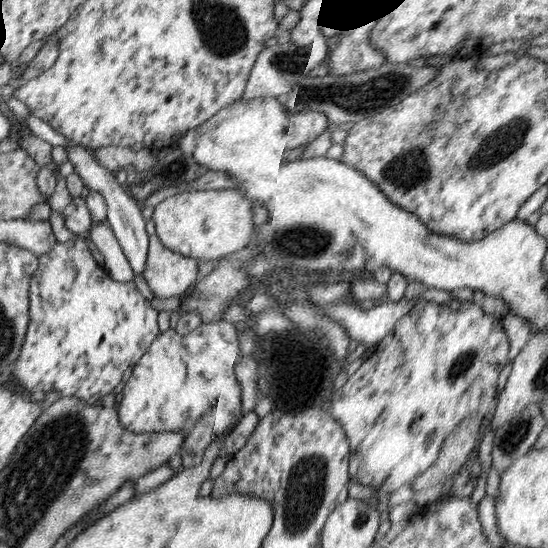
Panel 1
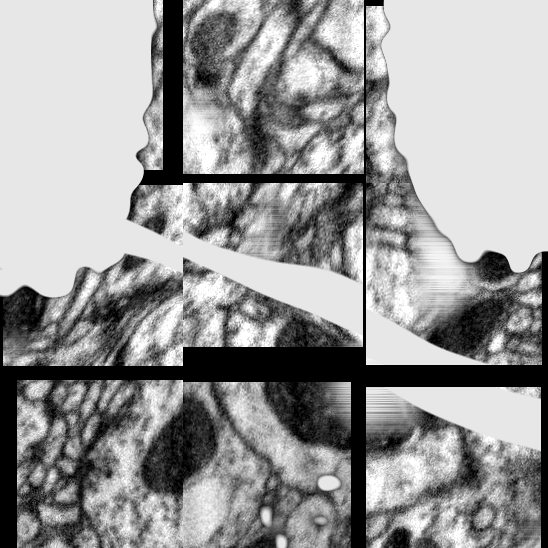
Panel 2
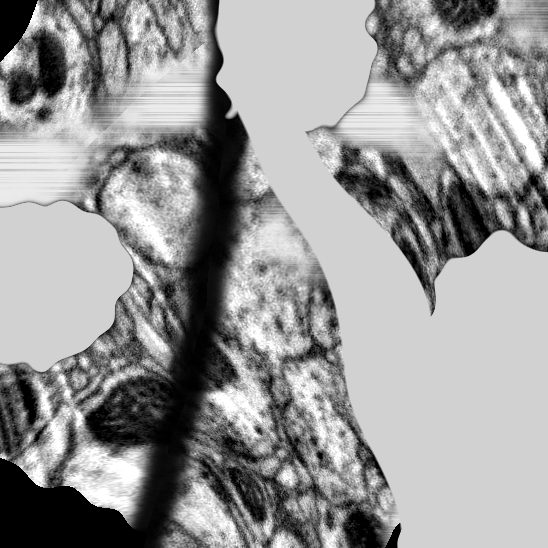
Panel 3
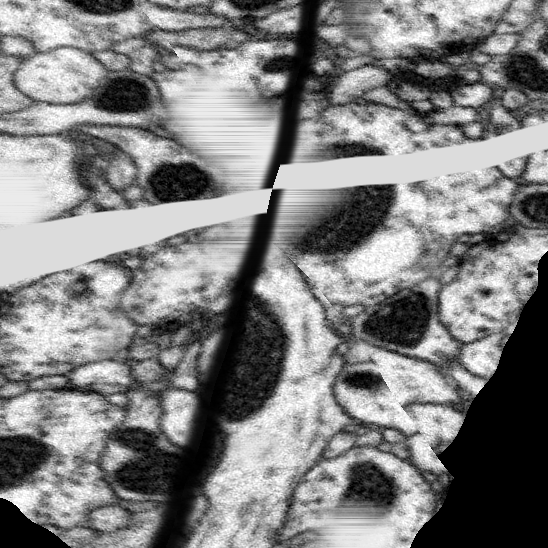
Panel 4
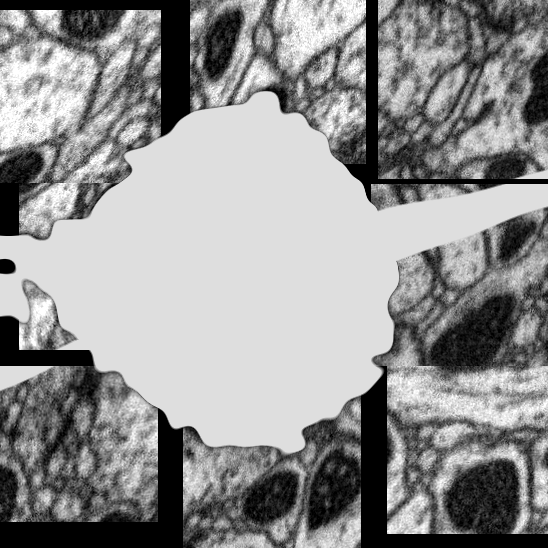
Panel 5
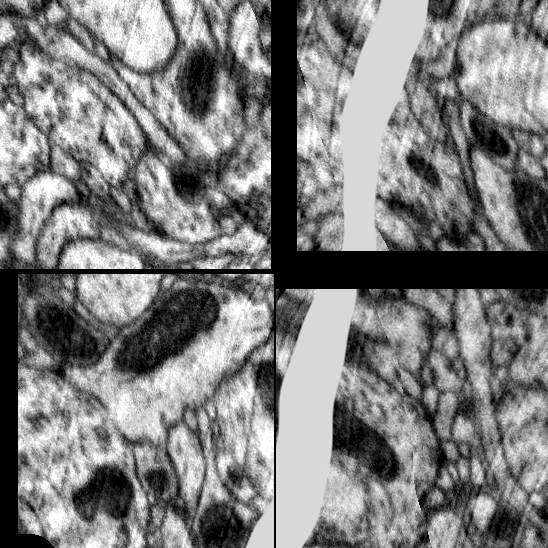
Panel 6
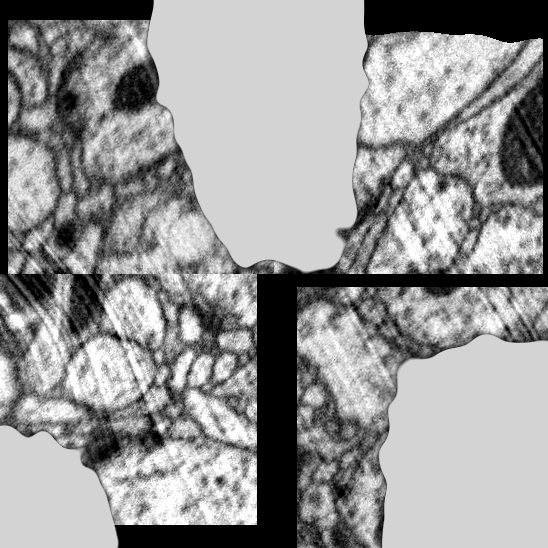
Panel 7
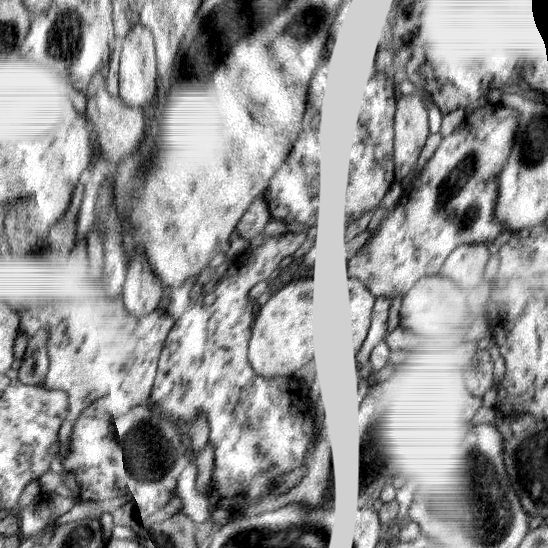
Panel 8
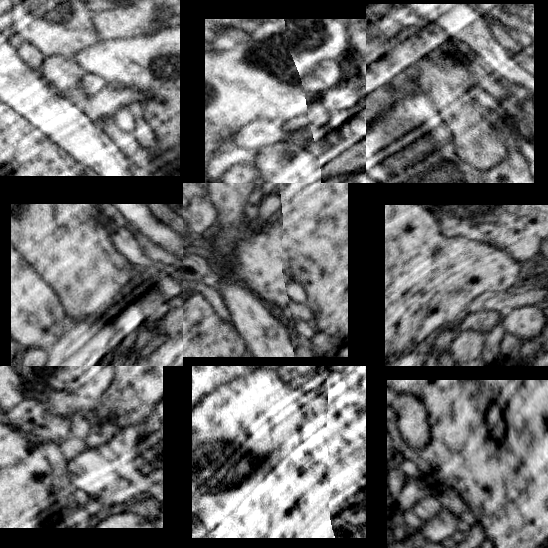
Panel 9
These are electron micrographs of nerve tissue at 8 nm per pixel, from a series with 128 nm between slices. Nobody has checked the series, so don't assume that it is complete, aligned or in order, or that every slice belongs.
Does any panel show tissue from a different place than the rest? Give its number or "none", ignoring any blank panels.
9

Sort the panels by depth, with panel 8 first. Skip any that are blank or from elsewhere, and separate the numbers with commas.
8, 3, 5, 4, 2, 6, 1, 7

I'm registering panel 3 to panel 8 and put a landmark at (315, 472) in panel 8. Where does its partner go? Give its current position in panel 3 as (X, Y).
(131, 348)

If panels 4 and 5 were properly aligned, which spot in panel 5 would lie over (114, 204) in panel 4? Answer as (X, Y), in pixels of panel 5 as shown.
(315, 68)

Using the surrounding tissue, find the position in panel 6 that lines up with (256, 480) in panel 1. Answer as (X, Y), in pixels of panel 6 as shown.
(145, 70)

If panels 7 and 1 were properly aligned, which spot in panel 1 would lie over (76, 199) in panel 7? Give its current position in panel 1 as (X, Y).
(496, 481)

